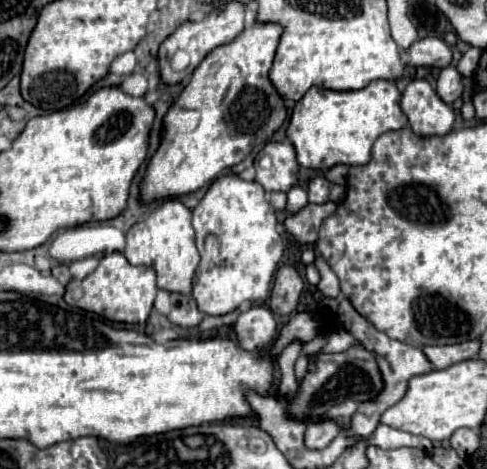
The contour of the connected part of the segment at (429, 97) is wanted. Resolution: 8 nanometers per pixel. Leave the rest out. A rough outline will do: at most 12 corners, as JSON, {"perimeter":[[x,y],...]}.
{"perimeter":[[426,80],[406,86],[400,108],[418,136],[444,136],[454,110]]}

